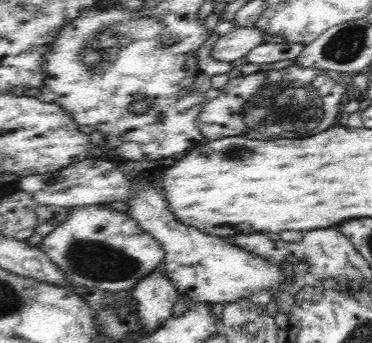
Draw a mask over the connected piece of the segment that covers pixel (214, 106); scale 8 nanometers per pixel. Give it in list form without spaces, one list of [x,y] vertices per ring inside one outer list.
[[[297,63],[282,69],[259,69],[251,75],[230,79],[229,83],[219,90],[218,97],[206,100],[195,122],[203,137],[207,137],[205,141],[229,136],[251,137],[251,139],[261,139],[261,141],[271,141],[275,137],[279,139],[313,137],[315,133],[327,131],[329,127],[335,125],[341,105],[346,103],[347,90],[328,77],[324,70],[306,68]]]

